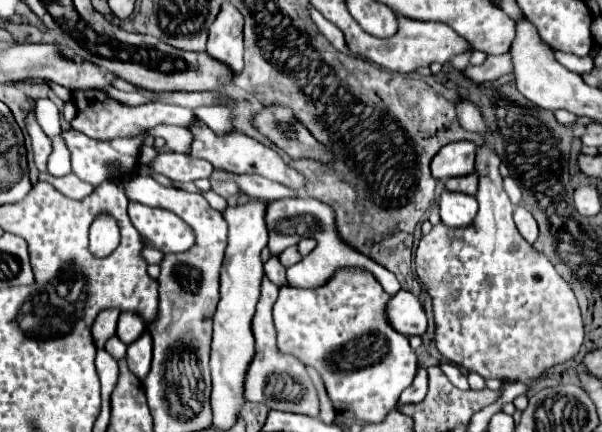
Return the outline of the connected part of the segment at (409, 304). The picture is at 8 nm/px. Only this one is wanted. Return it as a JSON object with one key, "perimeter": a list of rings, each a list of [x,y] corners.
{"perimeter":[[[400,290],[396,296],[390,298],[386,312],[392,320],[392,326],[400,334],[410,338],[410,336],[422,336],[426,332],[424,306],[414,294]]]}

